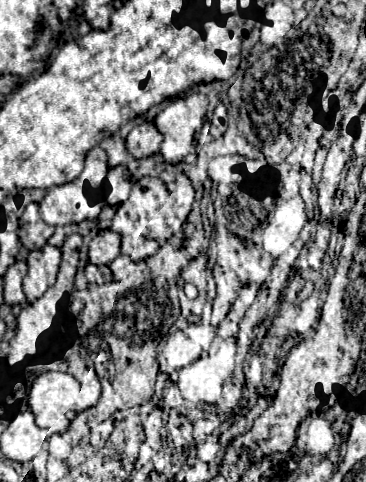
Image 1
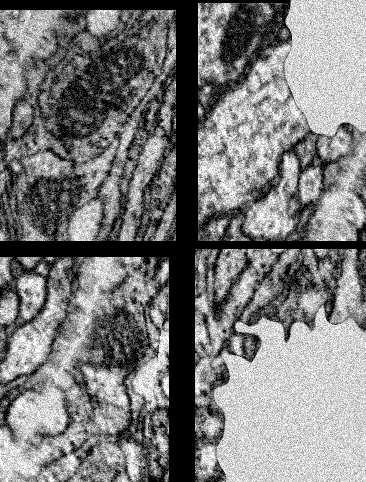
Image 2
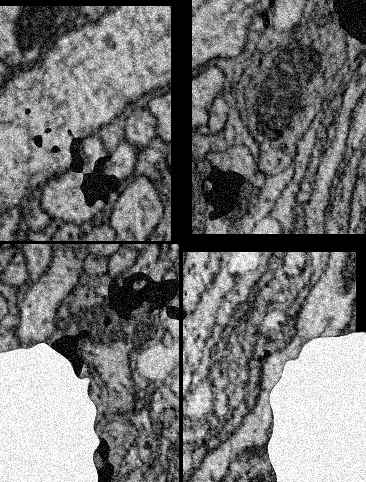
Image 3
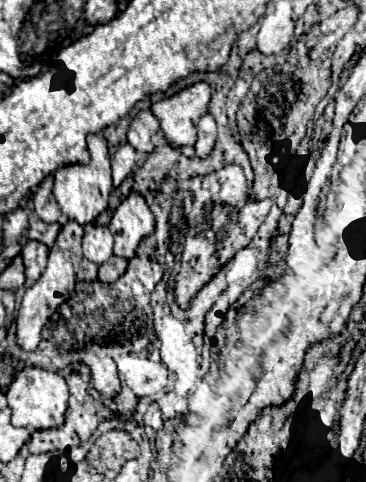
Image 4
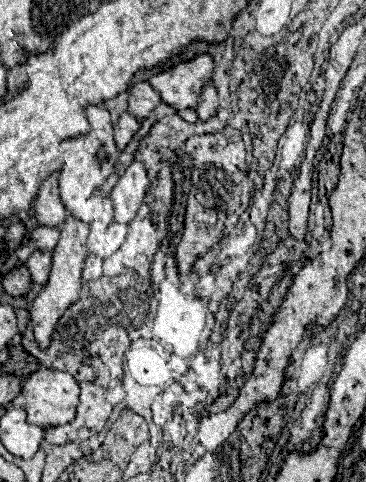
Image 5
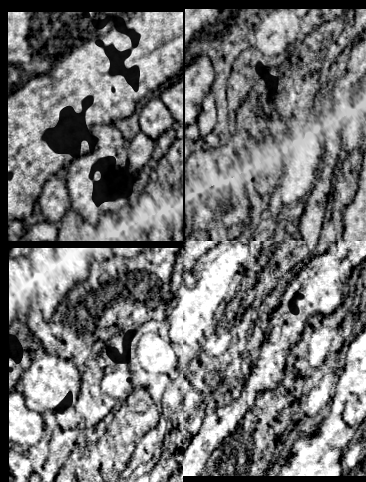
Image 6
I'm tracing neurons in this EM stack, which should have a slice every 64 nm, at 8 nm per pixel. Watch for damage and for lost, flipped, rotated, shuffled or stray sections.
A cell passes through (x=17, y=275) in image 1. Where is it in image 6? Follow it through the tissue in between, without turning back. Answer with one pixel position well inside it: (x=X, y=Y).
(x=13, y=273)

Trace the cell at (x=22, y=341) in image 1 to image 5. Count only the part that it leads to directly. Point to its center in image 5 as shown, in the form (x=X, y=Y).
(x=64, y=287)

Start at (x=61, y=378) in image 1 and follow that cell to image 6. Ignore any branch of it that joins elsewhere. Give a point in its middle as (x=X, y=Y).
(x=52, y=383)

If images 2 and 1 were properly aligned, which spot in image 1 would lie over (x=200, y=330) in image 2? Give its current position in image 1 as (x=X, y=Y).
(x=199, y=329)

